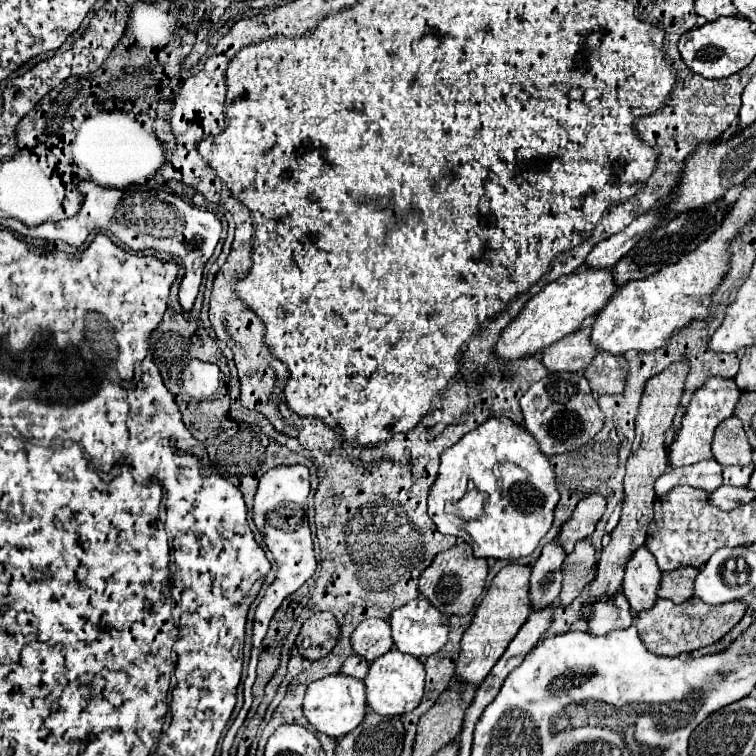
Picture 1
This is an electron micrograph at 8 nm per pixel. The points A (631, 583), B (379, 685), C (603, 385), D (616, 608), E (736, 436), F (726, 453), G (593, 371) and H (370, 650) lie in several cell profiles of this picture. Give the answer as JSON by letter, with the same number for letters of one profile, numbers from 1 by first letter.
{"A":1,"B":2,"C":3,"D":4,"E":5,"F":5,"G":3,"H":6}

